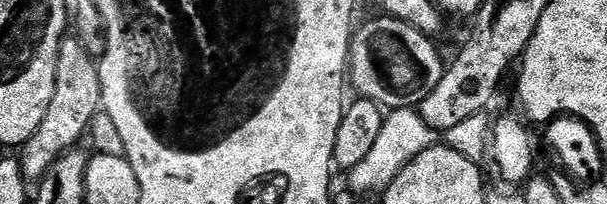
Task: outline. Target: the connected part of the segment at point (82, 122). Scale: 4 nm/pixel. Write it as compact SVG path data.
M75 36L64 37L59 45L57 56L57 80L53 84L53 100L49 100L49 108L45 111L45 120L41 120L41 128L33 132L28 142L23 143L17 161L23 167L23 177L27 180L42 179L49 168L66 150L76 149L79 142L84 141L91 121L101 110L101 82L96 59L82 47Z

